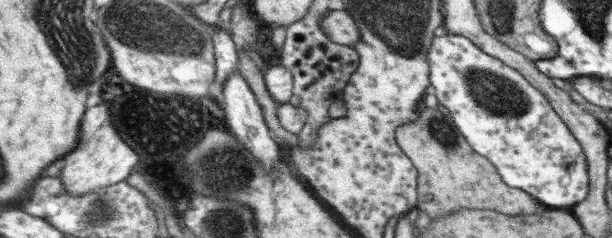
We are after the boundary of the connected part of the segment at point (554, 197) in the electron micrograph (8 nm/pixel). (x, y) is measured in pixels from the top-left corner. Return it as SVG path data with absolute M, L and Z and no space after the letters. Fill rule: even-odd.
M446 33L433 36L429 53L425 56L429 65L428 83L437 102L449 110L453 125L477 153L481 153L491 165L497 165L501 181L505 185L521 189L549 209L574 206L588 195L588 168L580 143L573 137L565 121L556 113L548 99L512 66L486 54L469 38Z

